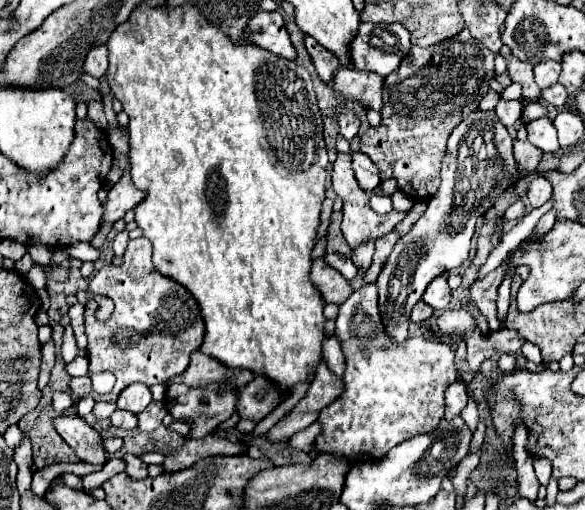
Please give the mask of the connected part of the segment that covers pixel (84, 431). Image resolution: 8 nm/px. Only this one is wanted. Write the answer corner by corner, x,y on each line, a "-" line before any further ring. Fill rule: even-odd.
75,414
57,416
55,428
83,462
99,464
99,466
107,462
107,452
105,452
101,434
95,428
91,428
85,420
81,420
79,416

